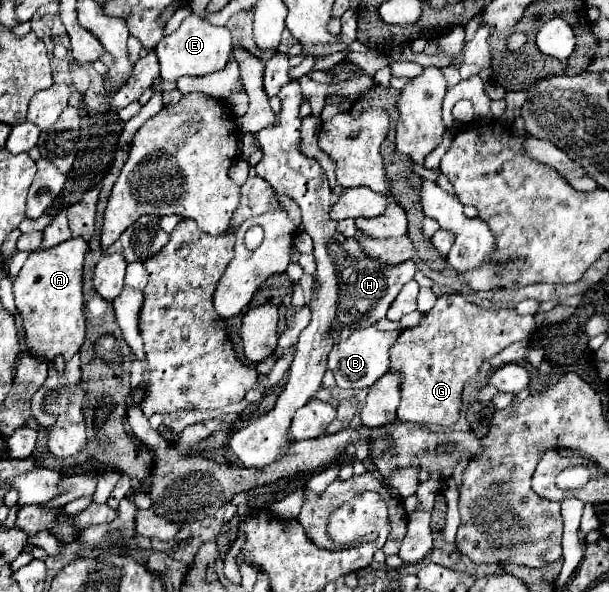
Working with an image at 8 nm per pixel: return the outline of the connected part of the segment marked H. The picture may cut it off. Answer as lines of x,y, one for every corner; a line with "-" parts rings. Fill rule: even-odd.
296,81
284,85
278,93
282,99
282,111
278,113
278,125
268,127
256,135
264,157
256,165
256,173
266,179
274,191
292,197
302,209
302,229
314,239
314,257
316,257
316,289
312,301
308,303
312,311
310,325
300,333
296,343
296,355
290,367
290,377
280,393
276,407
262,415
260,419
250,421
244,429
236,431
230,439
230,449
248,469
264,469
286,455
286,449
292,445
288,429
294,417
294,411
304,407
314,393
322,387
322,377
326,373
326,359
336,341
346,339
358,327
370,327
374,321
386,317
390,303
396,299
400,289
414,279
418,265
414,261
404,261
402,265
378,265
374,257
366,257
362,247
354,237
342,237
336,231
336,221
328,217
330,211
330,187
324,169
312,157
306,157
300,149
300,103
302,89

